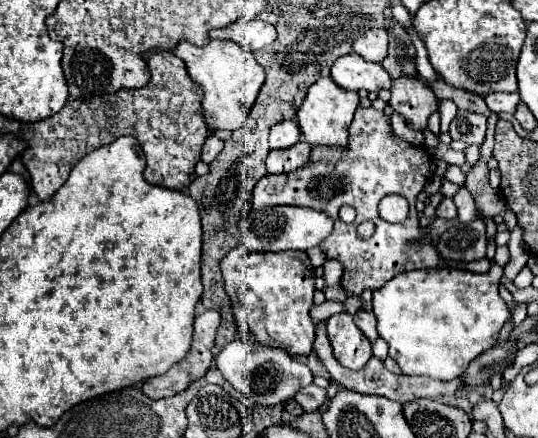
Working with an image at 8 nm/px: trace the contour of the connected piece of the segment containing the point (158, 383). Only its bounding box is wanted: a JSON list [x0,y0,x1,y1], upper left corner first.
[142,309,220,399]

